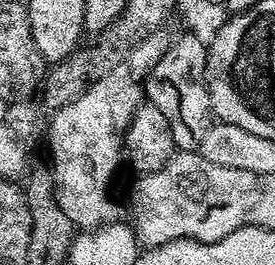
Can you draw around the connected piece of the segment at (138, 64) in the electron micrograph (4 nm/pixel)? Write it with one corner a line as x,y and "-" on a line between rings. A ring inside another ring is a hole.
151,32
134,43
125,55
126,67
115,68
89,83
82,93
60,108
50,119
50,165
60,208
68,220
82,228
97,228
110,214
110,185
118,165
124,162
126,130
134,113
144,102
144,79
162,59
168,38
-
82,225
82,226
81,226

